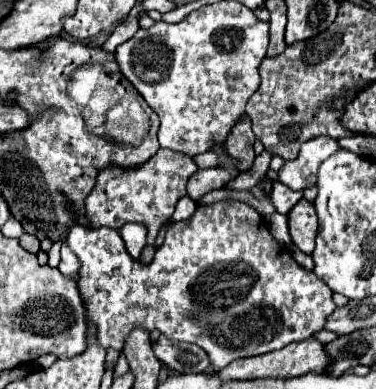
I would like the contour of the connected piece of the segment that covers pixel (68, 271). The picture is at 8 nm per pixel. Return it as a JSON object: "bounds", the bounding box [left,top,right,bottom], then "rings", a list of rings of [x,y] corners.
{"bounds":[58,246,80,280],"rings":[[[62,246],[60,254],[62,254],[60,264],[58,264],[60,272],[62,272],[64,276],[70,276],[70,278],[76,280],[76,278],[78,278],[78,268],[80,268],[80,262],[78,262],[76,254],[72,254],[72,252],[68,250],[68,246]]]}

